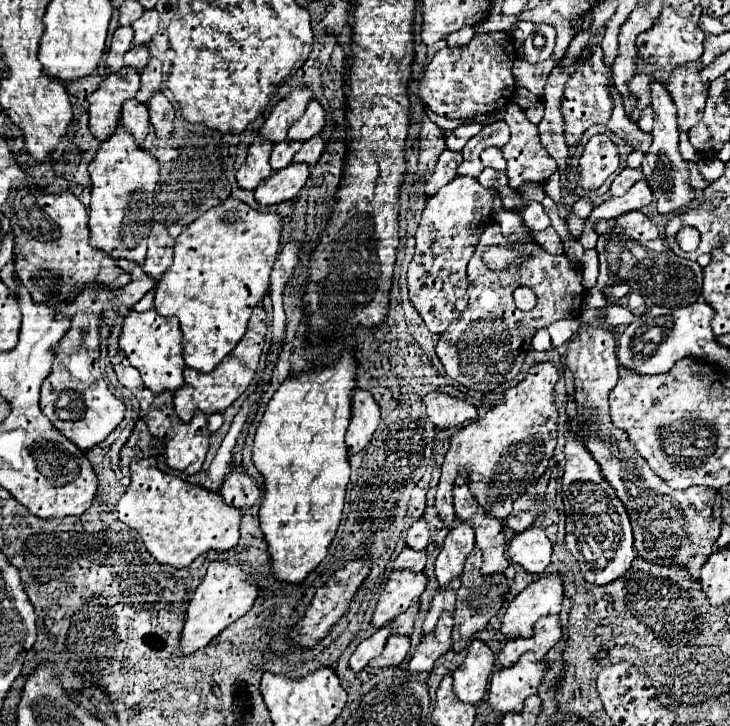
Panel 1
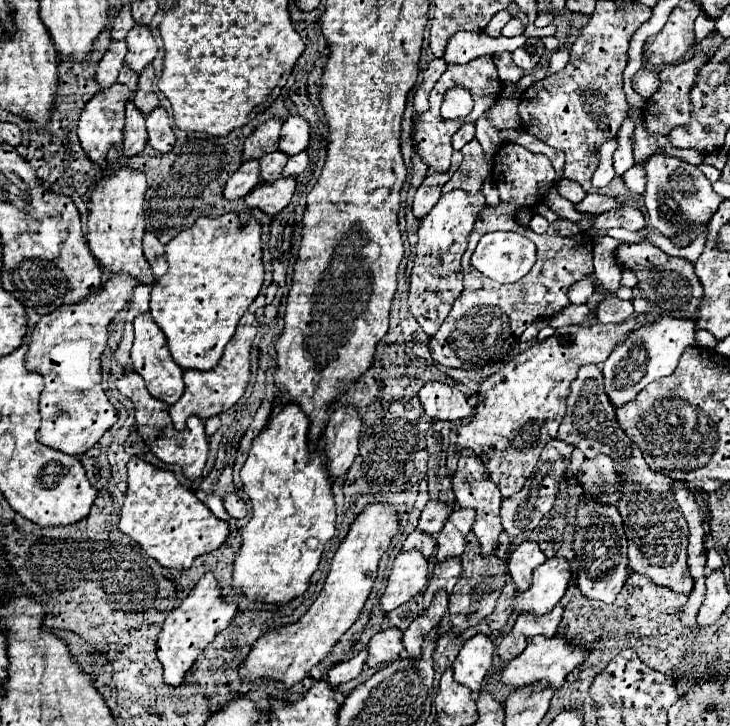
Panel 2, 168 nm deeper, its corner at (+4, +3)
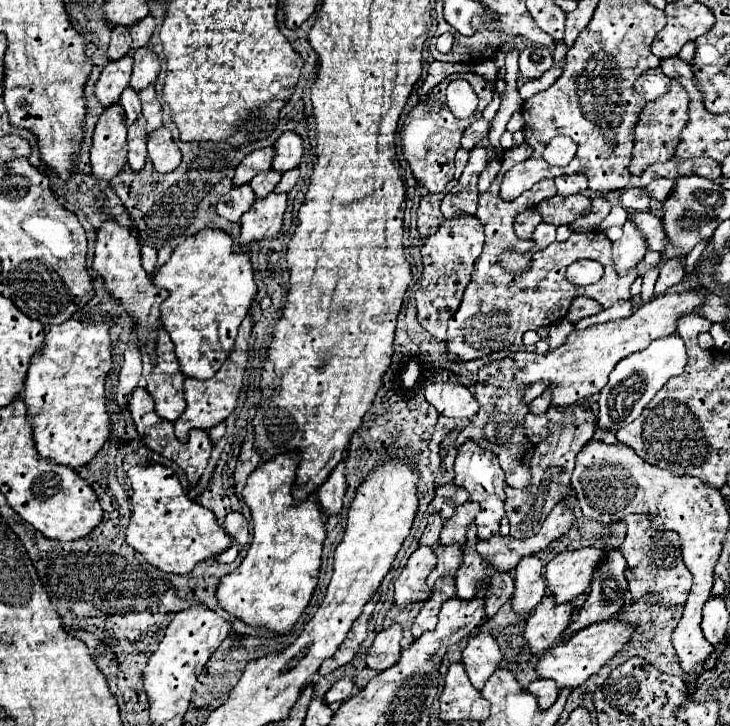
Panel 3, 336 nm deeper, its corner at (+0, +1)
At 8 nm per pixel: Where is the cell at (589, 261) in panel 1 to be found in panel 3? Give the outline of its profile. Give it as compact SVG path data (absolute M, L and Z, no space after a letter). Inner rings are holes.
M580 295L580 297L576 297L576 299L572 301L572 305L570 305L570 309L568 309L566 319L570 319L572 323L576 323L576 321L580 321L580 319L588 317L588 315L598 313L598 311L602 311L602 307L600 307L600 303L598 303L598 301L590 299L590 297Z

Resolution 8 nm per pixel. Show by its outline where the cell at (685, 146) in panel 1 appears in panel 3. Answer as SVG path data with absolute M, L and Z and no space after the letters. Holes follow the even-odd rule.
M668 159L664 163L648 165L646 173L638 175L636 179L640 181L640 185L648 185L652 179L658 179L658 177L670 177L670 179L674 179L674 175L680 175L680 159Z

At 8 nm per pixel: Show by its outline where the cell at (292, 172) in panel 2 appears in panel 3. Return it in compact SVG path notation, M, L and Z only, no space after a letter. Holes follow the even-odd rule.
M294 167L294 169L290 169L290 171L286 171L286 173L282 175L282 181L276 185L274 191L278 191L278 193L288 193L288 191L296 185L298 179L300 179L300 167Z

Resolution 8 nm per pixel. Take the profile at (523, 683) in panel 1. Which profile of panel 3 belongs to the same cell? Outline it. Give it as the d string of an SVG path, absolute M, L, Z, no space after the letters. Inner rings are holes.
M616 619L584 627L576 631L568 641L560 641L548 653L544 653L542 659L536 663L536 673L542 679L554 679L560 689L574 689L582 685L590 675L598 673L598 669L610 657L614 657L616 651L622 649L622 645L630 639L630 635L632 635L632 629Z

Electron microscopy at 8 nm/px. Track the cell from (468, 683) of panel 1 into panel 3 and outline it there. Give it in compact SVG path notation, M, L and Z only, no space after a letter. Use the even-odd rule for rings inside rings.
M478 633L468 639L466 649L462 651L462 665L470 677L470 683L480 691L490 675L498 669L502 659L500 647L490 633Z

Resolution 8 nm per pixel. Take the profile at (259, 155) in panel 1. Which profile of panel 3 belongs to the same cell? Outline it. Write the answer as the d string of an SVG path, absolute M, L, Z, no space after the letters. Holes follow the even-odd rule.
M240 185L232 187L216 205L216 213L220 217L226 217L228 221L240 221L244 211L256 201L256 195L250 185Z

